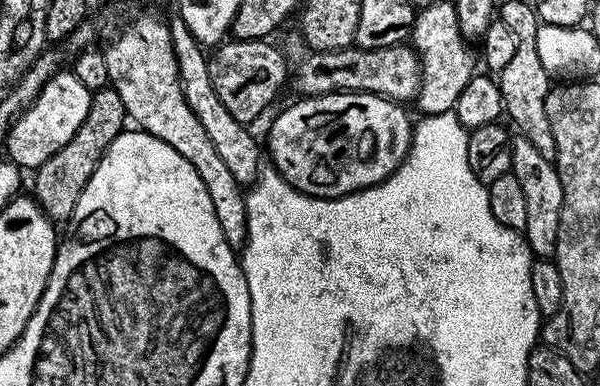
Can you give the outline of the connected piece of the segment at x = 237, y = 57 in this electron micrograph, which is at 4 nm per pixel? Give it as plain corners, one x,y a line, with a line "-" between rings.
229,39
212,50
209,57
211,87
215,87
215,95
219,95
223,107
227,107
235,119
253,123
256,117
264,115
265,108
280,95
281,88
287,85
291,65
285,62
284,55
273,43
269,39

